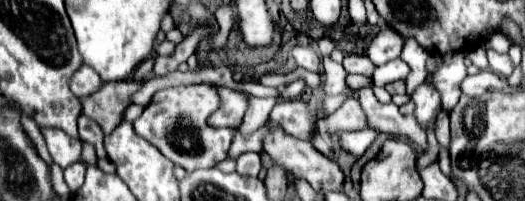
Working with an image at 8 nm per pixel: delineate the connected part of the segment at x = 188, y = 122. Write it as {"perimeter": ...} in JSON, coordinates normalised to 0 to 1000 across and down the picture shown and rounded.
{"perimeter":[[[402,413],[345,423],[337,443],[307,443],[291,473],[272,572],[253,612],[257,652],[295,721],[318,791],[345,821],[352,851],[383,831],[406,831],[425,801],[436,761],[444,642],[417,642],[398,622],[398,572],[417,542],[417,463]]]}

